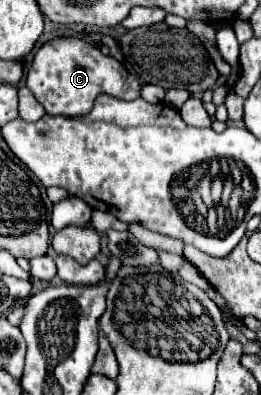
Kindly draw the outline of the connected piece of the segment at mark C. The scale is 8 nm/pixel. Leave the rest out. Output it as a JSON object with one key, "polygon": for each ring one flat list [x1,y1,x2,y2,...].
{"polygon":[[78,37,54,39,42,45,26,75,26,85,48,115,64,117,80,117,92,111,98,95,110,95,122,101,134,101,140,97,140,83,134,75,130,75,114,57,102,55,96,45]]}

